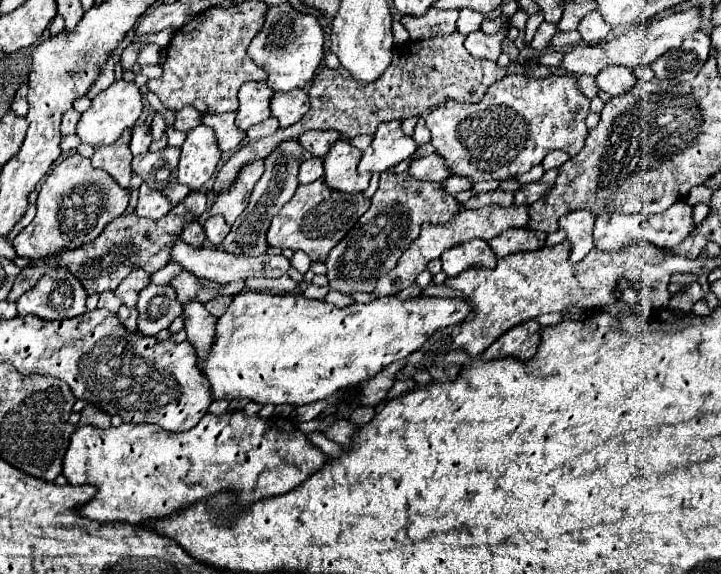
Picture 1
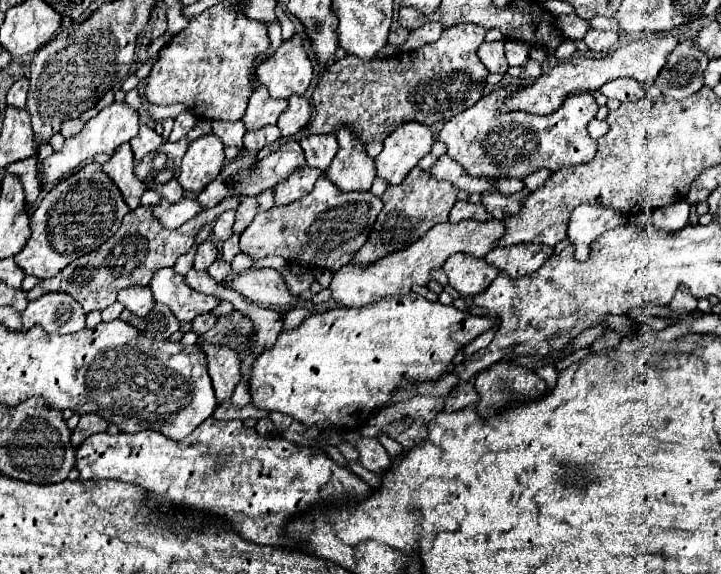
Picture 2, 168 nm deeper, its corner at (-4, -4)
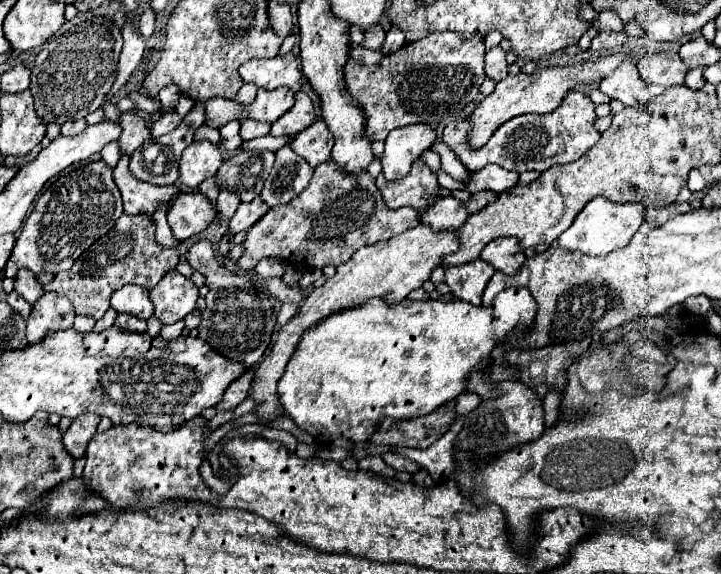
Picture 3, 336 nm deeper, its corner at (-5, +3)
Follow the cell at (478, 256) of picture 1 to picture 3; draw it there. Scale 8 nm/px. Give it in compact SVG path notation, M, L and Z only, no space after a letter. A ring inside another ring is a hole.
M476 259L466 265L446 265L444 271L446 271L446 285L458 299L468 301L472 305L480 305L482 293L496 269L490 263Z

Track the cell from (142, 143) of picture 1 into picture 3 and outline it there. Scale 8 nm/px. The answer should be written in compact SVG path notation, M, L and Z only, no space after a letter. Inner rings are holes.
M136 111L122 113L120 123L122 123L122 135L118 137L118 143L120 143L122 153L132 155L140 145L146 145L152 141L148 123Z

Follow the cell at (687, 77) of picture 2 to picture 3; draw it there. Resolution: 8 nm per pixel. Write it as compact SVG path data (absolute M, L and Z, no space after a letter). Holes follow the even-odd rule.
M662 51L662 53L642 57L636 67L640 71L640 77L646 83L656 83L662 87L684 85L684 77L688 71L684 59L672 51Z

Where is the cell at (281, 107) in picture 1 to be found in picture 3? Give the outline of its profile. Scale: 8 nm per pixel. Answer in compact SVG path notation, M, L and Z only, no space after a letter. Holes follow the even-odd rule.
M298 91L292 109L288 113L284 113L276 123L272 123L270 135L274 135L274 137L276 135L286 135L286 137L298 135L308 125L312 125L314 119L316 119L316 113L314 113L312 99L304 91Z

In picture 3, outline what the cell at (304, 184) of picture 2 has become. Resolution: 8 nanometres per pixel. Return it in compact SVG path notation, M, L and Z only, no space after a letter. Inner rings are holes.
M284 145L276 151L276 163L270 177L264 183L262 199L270 207L292 201L310 183L312 173L314 169L308 167L308 163L300 159L300 155L296 155L290 149L290 145Z

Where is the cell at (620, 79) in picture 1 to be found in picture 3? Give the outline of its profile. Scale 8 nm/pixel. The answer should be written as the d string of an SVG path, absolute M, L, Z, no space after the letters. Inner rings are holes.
M622 63L616 73L612 73L610 77L606 77L600 83L600 91L610 95L612 99L622 101L624 105L632 107L638 103L646 103L648 95L646 95L646 83L640 79L636 65L634 63Z

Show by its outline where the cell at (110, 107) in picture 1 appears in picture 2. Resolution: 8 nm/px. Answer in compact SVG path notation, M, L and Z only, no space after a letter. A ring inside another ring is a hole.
M113 102L109 108L101 110L95 118L91 118L89 122L85 122L83 130L71 138L65 140L63 144L63 150L59 152L53 152L49 158L45 158L41 162L41 176L37 176L37 180L45 186L45 184L55 184L59 182L61 178L65 178L67 174L75 172L79 166L87 164L89 160L93 160L97 154L111 154L113 150L117 150L121 144L129 142L131 138L135 138L139 130L139 114L135 110L131 110L125 102L119 104L119 102Z

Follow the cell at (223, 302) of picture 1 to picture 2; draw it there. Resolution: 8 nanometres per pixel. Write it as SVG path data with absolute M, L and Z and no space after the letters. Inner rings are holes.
M203 314L203 316L199 316L199 318L195 318L193 322L191 322L191 330L195 332L195 334L205 334L207 330L209 330L209 326L213 326L215 324L215 316L213 314Z

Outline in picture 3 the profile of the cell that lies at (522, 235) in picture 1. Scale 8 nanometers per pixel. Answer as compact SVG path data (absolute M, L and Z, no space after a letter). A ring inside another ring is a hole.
M502 237L502 239L490 241L482 249L480 259L484 259L490 265L494 265L498 271L502 271L506 275L514 275L522 267L526 255L524 255L524 249L520 247L518 239Z

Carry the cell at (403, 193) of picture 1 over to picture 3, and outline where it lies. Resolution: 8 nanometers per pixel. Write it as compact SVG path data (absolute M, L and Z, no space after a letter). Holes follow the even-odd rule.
M422 159L414 161L410 173L398 181L386 181L382 175L376 179L384 203L390 209L398 207L412 207L422 215L436 199L440 199L438 191L442 189L438 177L432 169L428 169Z

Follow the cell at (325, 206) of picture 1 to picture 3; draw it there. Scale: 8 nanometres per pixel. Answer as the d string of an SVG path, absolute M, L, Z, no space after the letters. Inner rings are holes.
M328 161L322 163L314 169L314 177L308 183L308 187L290 203L280 205L280 207L272 207L262 219L260 223L254 223L254 227L250 227L246 231L246 239L244 239L244 255L236 261L236 267L240 271L250 271L260 259L264 257L276 257L276 259L284 259L284 261L292 261L292 263L304 263L310 267L326 267L326 265L338 265L344 263L352 257L354 251L358 251L360 247L390 239L392 235L398 235L402 231L408 231L412 227L418 225L418 213L412 207L400 207L398 211L392 211L384 205L382 195L374 183L374 179L368 175L368 171L362 171L360 175L348 175L344 171L340 171L336 167L336 163Z

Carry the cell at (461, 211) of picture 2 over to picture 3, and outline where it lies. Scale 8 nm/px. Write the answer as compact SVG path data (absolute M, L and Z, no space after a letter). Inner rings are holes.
M448 195L436 199L434 205L430 205L428 211L420 215L420 221L440 231L440 229L458 229L468 217L470 213L464 211L464 201L458 201L452 195Z

